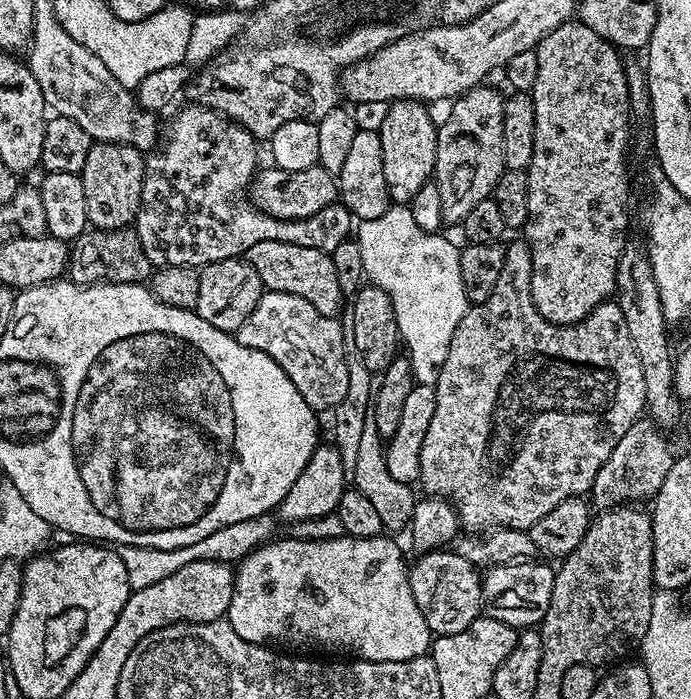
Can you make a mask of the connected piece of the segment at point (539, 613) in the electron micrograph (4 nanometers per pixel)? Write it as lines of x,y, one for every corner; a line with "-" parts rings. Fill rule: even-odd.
517,562
489,567
482,576
482,604
487,615
498,622
506,622
511,628
528,630
539,625
550,606
550,594
554,594
556,577
551,563

